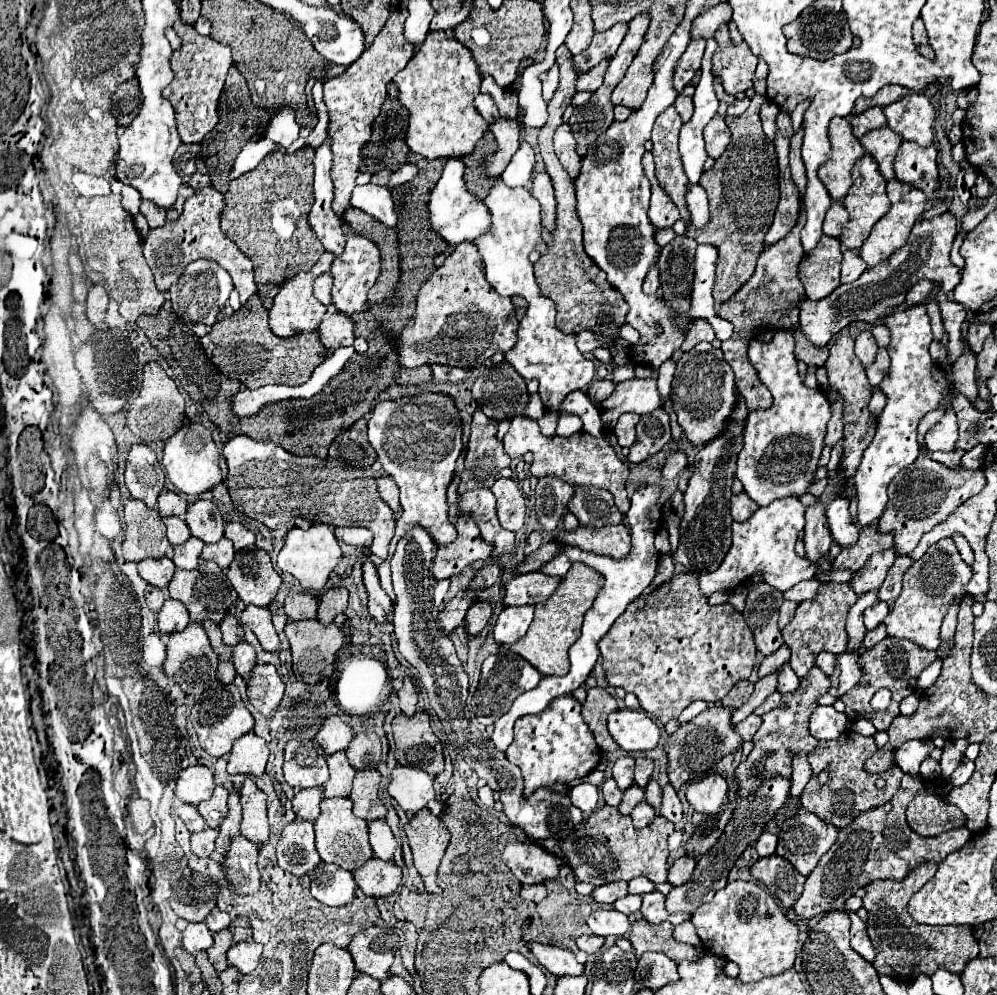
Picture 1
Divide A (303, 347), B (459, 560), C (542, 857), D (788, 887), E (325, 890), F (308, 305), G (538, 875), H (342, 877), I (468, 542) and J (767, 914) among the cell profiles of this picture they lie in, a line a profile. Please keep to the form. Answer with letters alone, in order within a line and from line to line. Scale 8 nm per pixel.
A
B I
C G
D
E H
F
J

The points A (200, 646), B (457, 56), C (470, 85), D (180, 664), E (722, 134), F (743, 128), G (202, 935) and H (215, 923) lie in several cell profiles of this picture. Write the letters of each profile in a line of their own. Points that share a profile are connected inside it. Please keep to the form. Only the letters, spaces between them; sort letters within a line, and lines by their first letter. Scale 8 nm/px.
A D
B C
E
F
G
H

